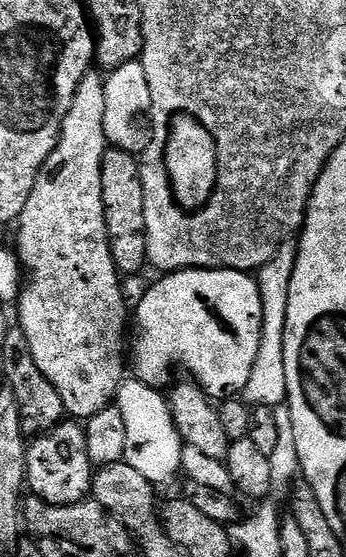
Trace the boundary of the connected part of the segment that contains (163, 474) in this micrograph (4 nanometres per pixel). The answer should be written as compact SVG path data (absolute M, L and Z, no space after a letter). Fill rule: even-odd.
M128 377L116 391L114 405L122 413L126 428L126 453L123 462L155 486L162 487L172 482L182 469L181 453L184 442L169 413L167 398L157 388Z

